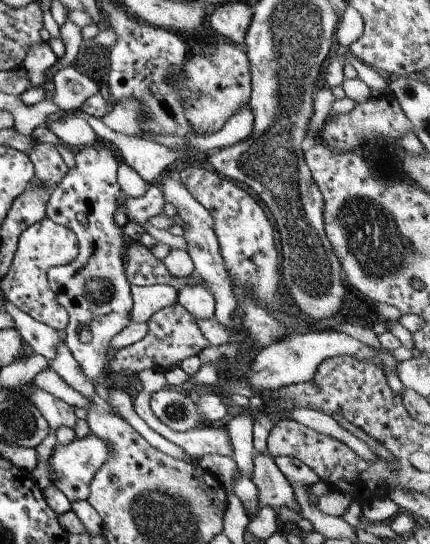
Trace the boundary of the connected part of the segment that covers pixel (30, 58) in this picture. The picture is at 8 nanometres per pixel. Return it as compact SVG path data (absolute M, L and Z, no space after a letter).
M41 28L39 35L43 42L28 47L27 53L21 62L21 67L26 72L26 78L32 83L32 88L37 87L37 84L45 81L44 72L58 58L47 43L50 38L48 32L44 28Z

